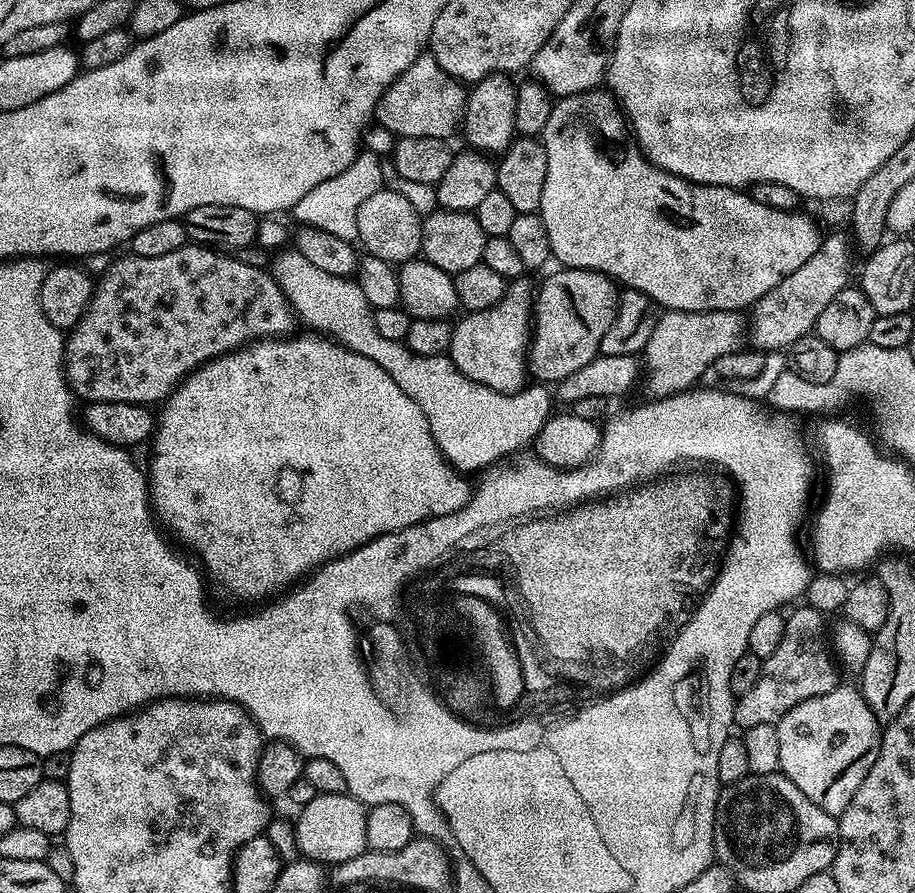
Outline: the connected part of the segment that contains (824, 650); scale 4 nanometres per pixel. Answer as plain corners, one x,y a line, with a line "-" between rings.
799,606
790,621
786,621
782,643
778,645
778,650
774,650
774,654
763,660
762,674
754,690
735,701
732,718
737,729
777,725
786,713
798,706
798,702
806,702
806,698
818,698
818,694
830,694
830,690
838,687
838,664
830,651
830,632
827,627
824,629
824,620
825,613

